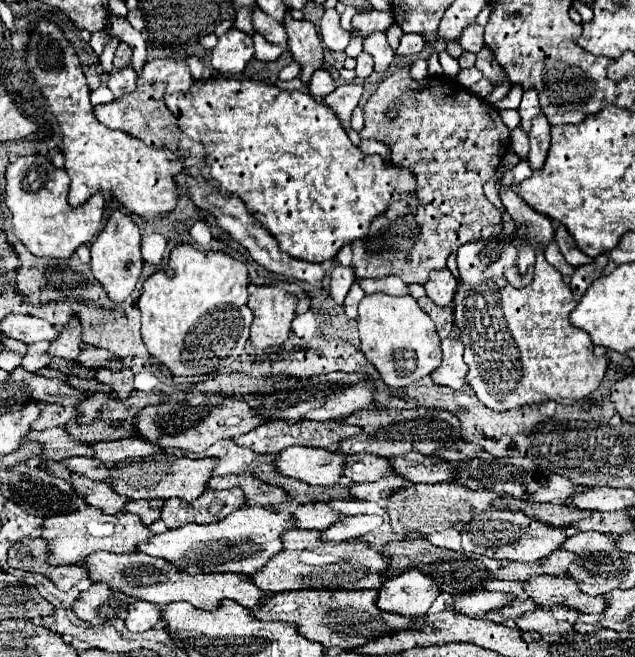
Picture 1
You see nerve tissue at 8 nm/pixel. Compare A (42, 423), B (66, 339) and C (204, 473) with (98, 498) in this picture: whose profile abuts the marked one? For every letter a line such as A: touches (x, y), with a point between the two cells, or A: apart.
A: apart
B: apart
C: touches (119, 494)

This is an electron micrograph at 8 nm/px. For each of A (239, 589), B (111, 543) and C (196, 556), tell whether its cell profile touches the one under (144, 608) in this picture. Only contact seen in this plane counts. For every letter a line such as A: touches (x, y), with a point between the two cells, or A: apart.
A: touches (147, 601)
B: apart
C: apart

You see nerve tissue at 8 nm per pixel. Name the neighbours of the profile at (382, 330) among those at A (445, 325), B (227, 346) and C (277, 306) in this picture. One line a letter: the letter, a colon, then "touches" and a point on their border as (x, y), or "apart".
A: touches (429, 318)
B: apart
C: apart

